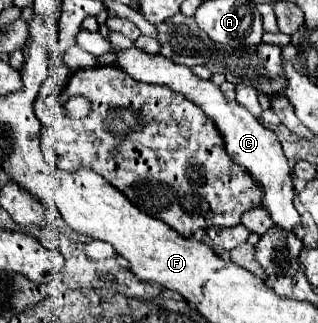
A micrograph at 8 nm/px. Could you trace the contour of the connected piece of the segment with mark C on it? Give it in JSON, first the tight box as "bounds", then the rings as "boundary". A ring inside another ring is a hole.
{"bounds":[76,29,300,231],"boundary":[[[80,29],[78,35],[76,35],[76,45],[82,47],[84,51],[100,57],[100,55],[116,55],[116,61],[114,65],[120,67],[122,71],[126,71],[130,77],[134,77],[136,81],[142,81],[142,83],[152,83],[152,85],[164,85],[168,89],[174,89],[178,93],[182,93],[184,97],[188,97],[190,101],[194,101],[216,125],[216,129],[222,133],[222,139],[224,139],[224,147],[226,147],[226,153],[230,155],[230,159],[236,163],[236,165],[242,165],[246,167],[252,177],[264,185],[264,199],[262,199],[262,205],[272,221],[280,227],[280,229],[286,229],[286,231],[292,231],[298,223],[300,223],[300,215],[294,207],[294,185],[292,185],[292,171],[288,167],[288,159],[282,151],[282,145],[276,137],[274,131],[266,129],[248,109],[244,109],[236,99],[230,101],[224,97],[224,93],[220,91],[220,87],[216,87],[212,81],[206,81],[206,79],[200,79],[192,73],[190,67],[186,65],[174,65],[174,61],[168,61],[166,57],[162,55],[152,55],[152,53],[146,53],[138,47],[128,47],[128,49],[116,49],[100,31],[86,31],[86,29]]]}

